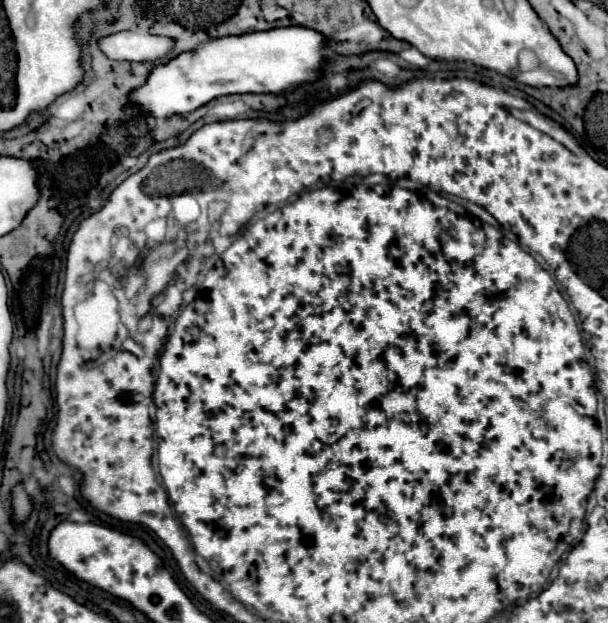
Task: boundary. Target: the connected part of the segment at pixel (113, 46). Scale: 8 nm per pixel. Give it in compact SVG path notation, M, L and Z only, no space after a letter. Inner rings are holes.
M121 31L99 41L101 51L109 59L119 61L155 61L173 49L173 39L139 31Z

